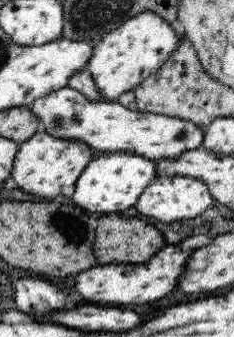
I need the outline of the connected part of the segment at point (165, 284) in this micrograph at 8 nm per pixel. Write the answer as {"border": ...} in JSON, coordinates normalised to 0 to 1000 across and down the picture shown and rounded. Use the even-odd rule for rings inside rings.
{"border":[[[709,721],[675,754],[628,780],[466,783],[385,792],[325,819],[325,864],[376,902],[479,908],[479,902],[615,902],[658,896],[718,866],[748,866],[761,819],[821,745],[769,748],[761,730]]]}

